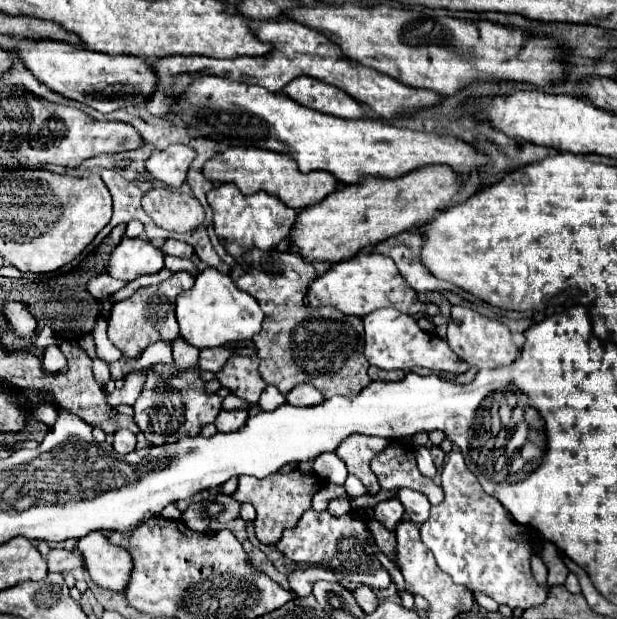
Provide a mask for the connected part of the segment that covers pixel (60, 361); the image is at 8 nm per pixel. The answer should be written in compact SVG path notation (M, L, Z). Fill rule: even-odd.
M49 345L43 353L43 369L47 373L59 373L67 367L67 359L65 355L59 351L57 345Z

